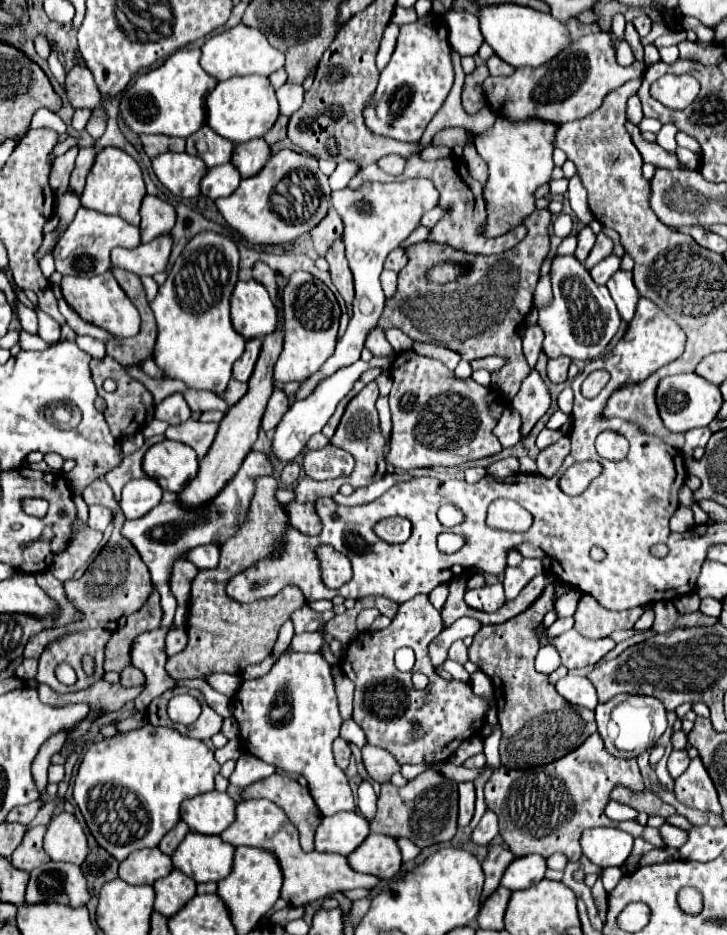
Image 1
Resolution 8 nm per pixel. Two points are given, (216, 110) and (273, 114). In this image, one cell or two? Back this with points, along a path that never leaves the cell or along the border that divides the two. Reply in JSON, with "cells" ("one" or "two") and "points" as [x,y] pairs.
{"cells":"one","points":[[245,111]]}

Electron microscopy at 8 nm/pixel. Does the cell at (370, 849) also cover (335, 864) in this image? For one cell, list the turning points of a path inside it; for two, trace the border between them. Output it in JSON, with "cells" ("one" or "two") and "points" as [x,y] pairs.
{"cells":"two","points":[[347,857],[353,870],[378,876],[382,878],[383,882]]}

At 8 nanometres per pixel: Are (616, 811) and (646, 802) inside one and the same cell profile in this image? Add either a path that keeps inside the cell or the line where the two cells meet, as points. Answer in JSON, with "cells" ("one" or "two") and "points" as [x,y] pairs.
{"cells":"two","points":[[612,799],[623,804],[628,804],[629,806],[636,808],[640,813]]}

